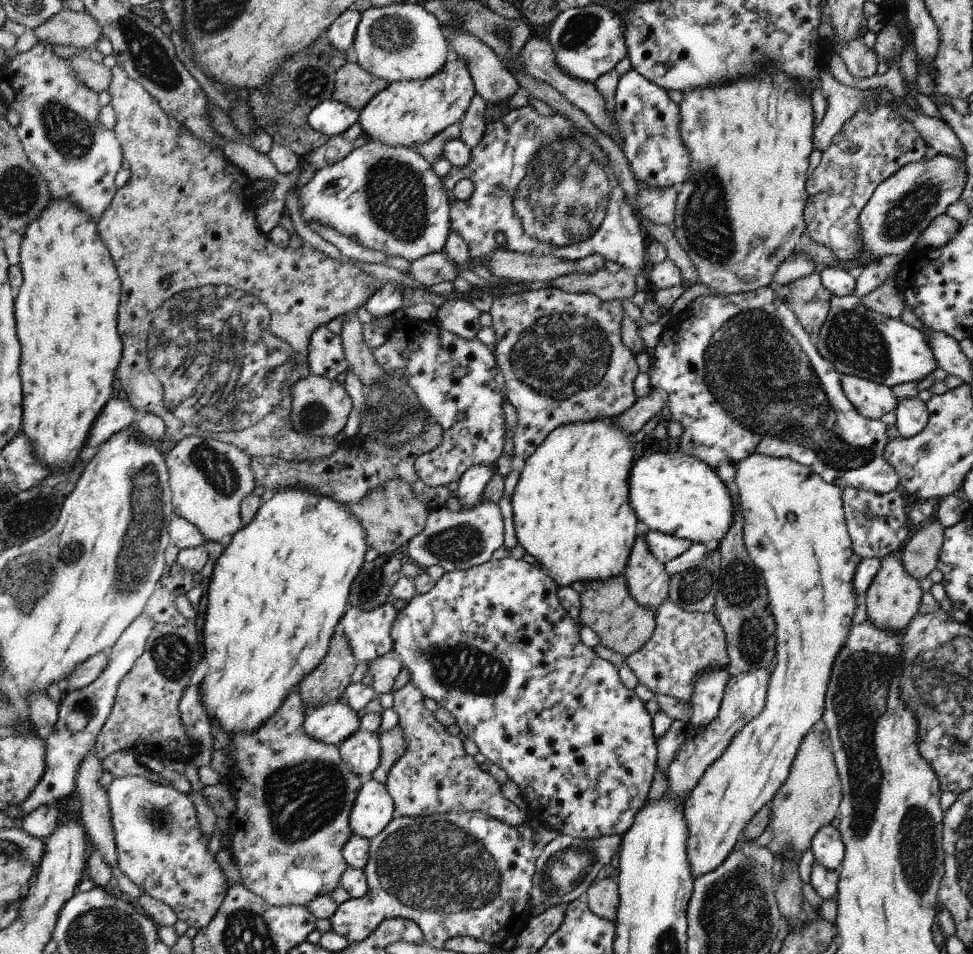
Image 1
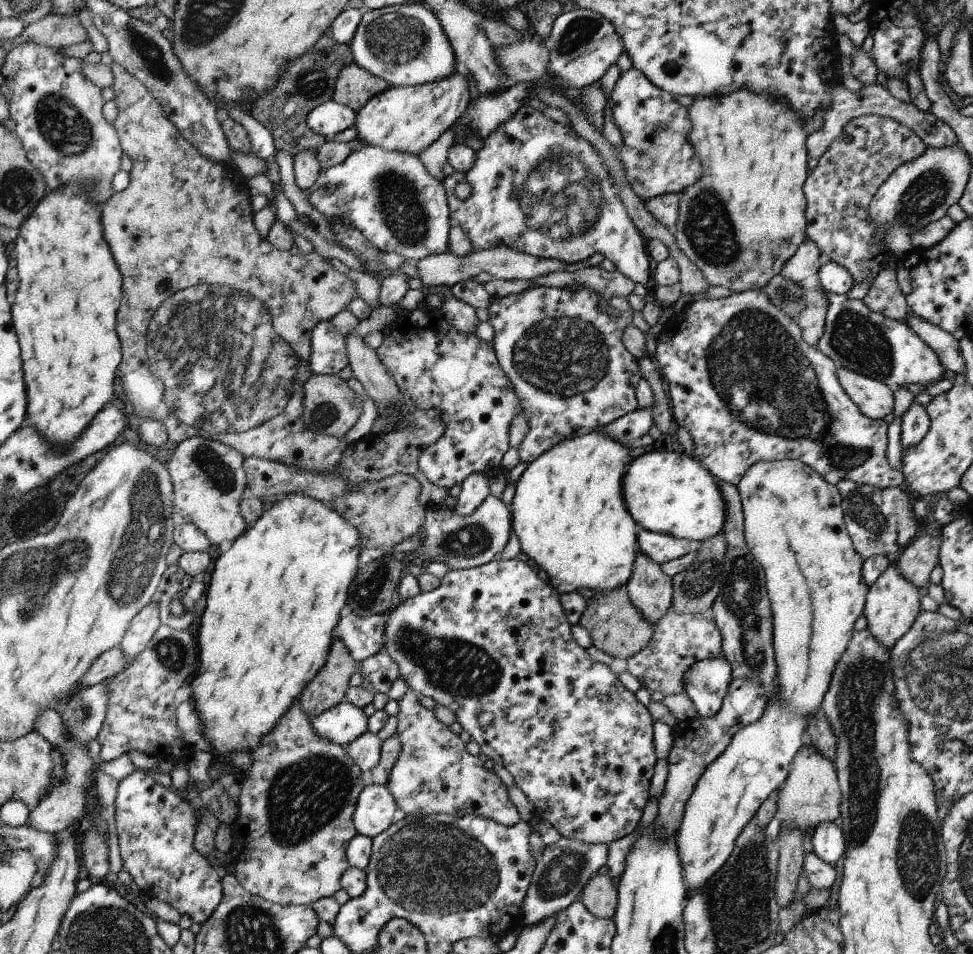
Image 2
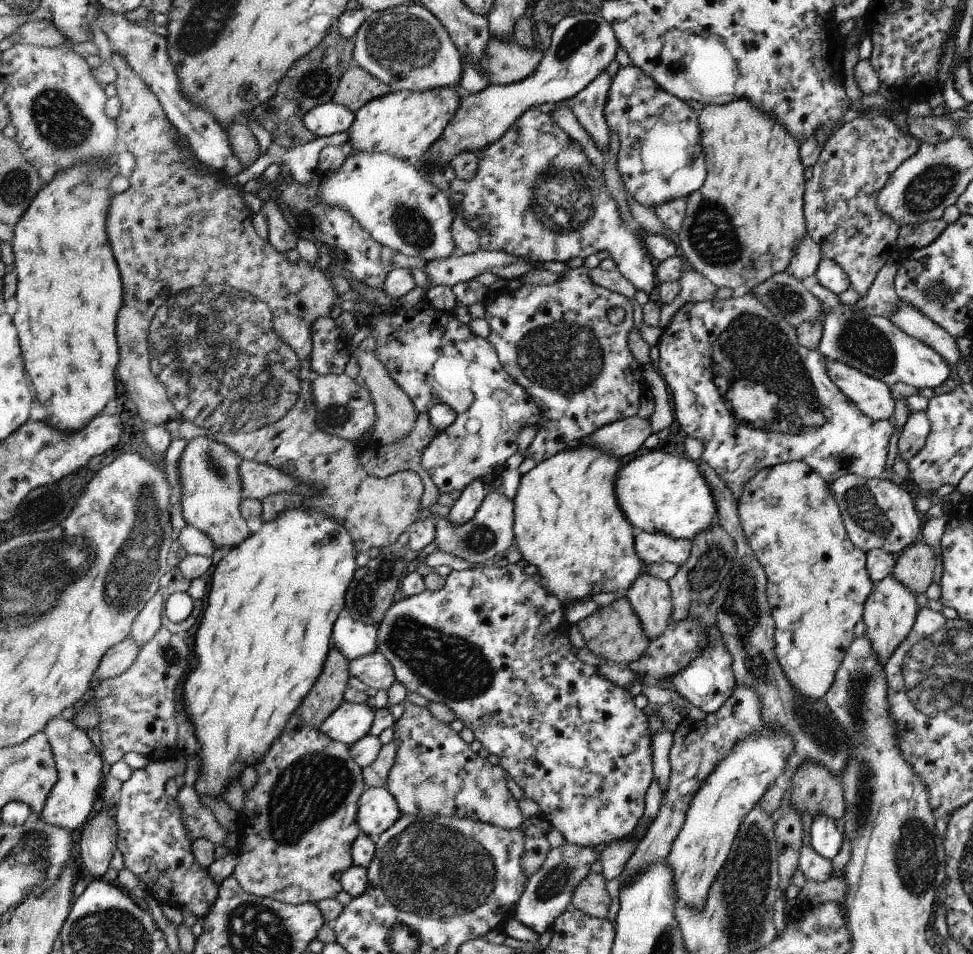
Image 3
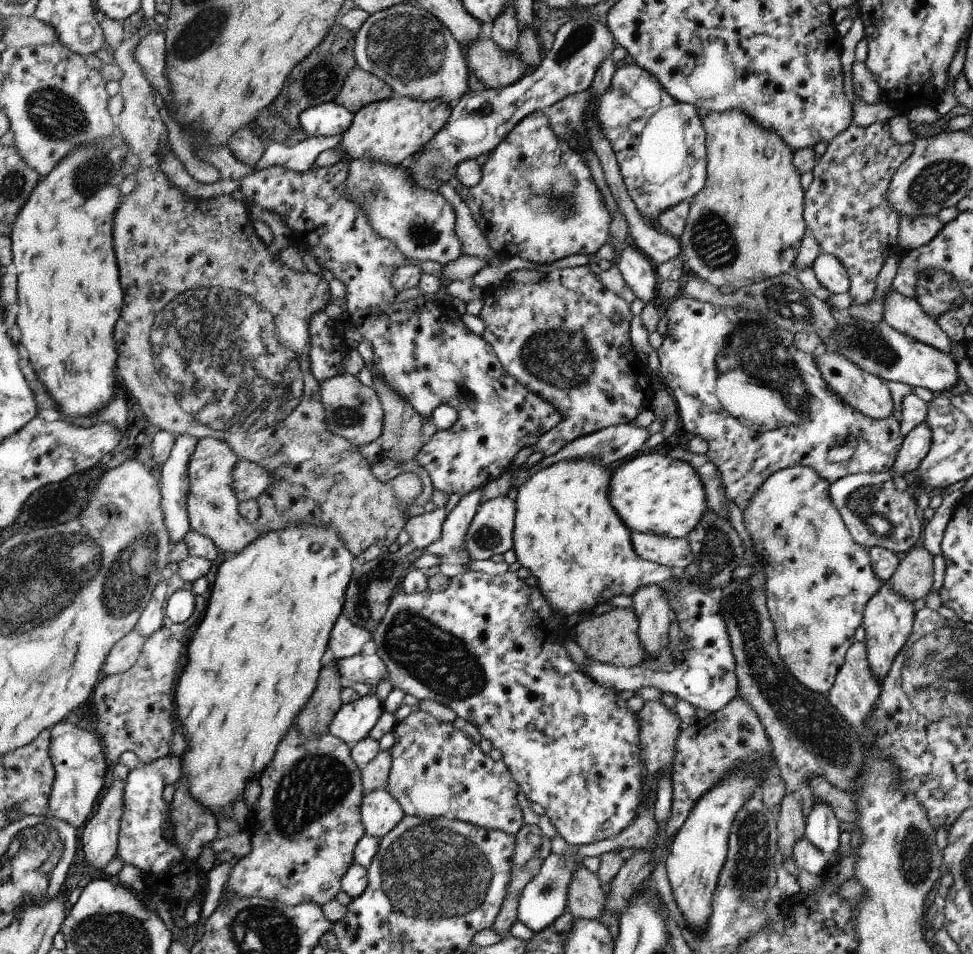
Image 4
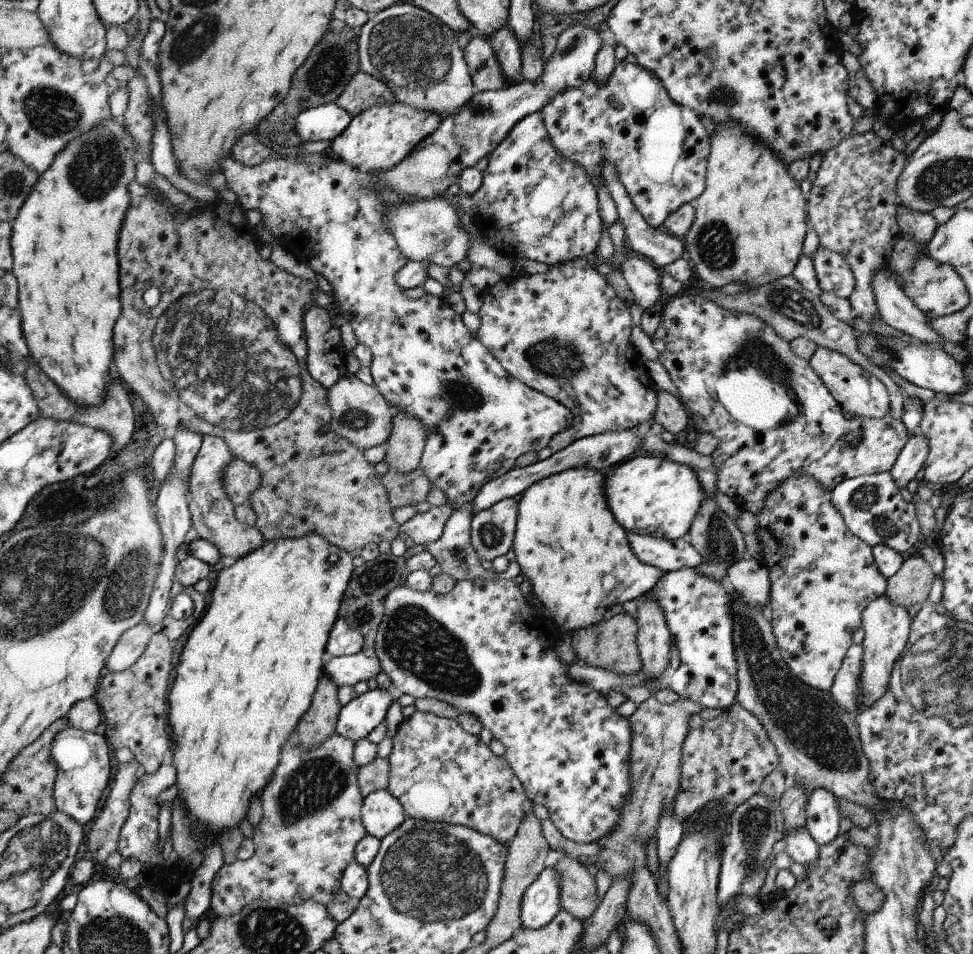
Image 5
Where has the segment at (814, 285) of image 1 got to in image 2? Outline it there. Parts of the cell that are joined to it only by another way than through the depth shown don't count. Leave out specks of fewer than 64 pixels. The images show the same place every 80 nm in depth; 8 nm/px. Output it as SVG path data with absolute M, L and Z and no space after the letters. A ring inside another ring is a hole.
M804 287L807 310L799 316L799 327L803 329L804 340L809 345L817 345L826 330L826 318L829 310L829 300L822 288Z

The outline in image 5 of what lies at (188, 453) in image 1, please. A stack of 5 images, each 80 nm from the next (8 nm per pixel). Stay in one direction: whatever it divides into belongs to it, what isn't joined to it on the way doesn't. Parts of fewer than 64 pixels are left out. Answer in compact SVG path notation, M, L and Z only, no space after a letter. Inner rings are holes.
M203 435L201 450L191 466L188 503L191 521L197 534L211 542L221 556L232 556L237 561L251 552L258 551L267 540L255 526L241 523L235 517L235 504L232 504L223 487L223 470L232 459L234 456L222 437Z

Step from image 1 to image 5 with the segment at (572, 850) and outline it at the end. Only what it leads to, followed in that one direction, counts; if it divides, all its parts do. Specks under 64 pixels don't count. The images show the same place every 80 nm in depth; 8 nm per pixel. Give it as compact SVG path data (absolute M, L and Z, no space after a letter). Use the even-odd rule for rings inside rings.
M547 867L523 894L521 926L529 929L546 927L562 909L560 899L559 876L553 867Z

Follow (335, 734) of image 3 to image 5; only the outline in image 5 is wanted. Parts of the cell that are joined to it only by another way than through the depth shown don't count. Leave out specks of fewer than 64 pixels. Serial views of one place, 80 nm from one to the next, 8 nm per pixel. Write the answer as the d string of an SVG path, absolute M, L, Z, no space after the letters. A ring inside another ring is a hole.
M374 688L357 695L338 713L335 732L356 743L367 736L382 722L395 698L389 689Z

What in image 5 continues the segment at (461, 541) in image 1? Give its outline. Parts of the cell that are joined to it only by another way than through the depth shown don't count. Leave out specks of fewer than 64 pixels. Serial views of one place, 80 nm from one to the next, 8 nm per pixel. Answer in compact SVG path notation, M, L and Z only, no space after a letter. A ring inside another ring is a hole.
M515 497L507 498L472 517L471 544L481 561L492 562L512 548L514 530L518 528L519 507L520 501Z

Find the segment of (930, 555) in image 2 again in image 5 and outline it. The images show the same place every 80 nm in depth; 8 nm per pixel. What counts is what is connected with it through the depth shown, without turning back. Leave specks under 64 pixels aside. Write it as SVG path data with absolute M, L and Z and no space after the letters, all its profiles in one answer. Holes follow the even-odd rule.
M921 554L909 557L900 570L887 579L887 599L893 605L910 608L914 604L926 602L934 580L934 572L924 562Z

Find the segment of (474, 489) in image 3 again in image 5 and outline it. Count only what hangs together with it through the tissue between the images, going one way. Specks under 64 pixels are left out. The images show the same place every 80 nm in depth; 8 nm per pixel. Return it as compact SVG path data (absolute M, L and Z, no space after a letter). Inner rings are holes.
M471 504L464 505L455 511L451 516L446 528L444 528L443 535L433 544L427 544L427 550L437 560L441 566L441 570L455 578L457 581L475 581L475 580L500 580L500 578L509 580L514 579L521 573L520 565L517 561L509 563L506 571L497 573L490 569L482 567L482 561L479 554L476 552L471 544L471 522L474 516L471 511Z

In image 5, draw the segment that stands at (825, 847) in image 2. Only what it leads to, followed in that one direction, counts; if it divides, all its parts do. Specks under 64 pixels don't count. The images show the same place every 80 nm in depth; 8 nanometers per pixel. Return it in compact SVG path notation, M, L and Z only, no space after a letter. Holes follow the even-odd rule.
M815 788L807 798L805 827L820 845L830 844L840 830L839 800L825 788Z

